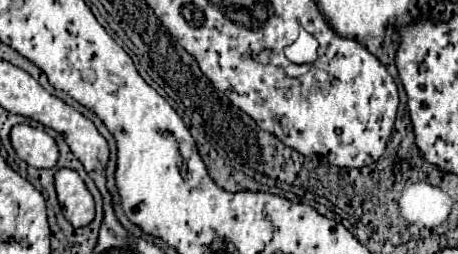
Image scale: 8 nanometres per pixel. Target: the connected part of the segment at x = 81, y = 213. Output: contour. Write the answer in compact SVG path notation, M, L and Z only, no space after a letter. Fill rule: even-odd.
M61 168L55 172L55 190L65 218L73 226L87 226L95 216L93 196L75 170Z

